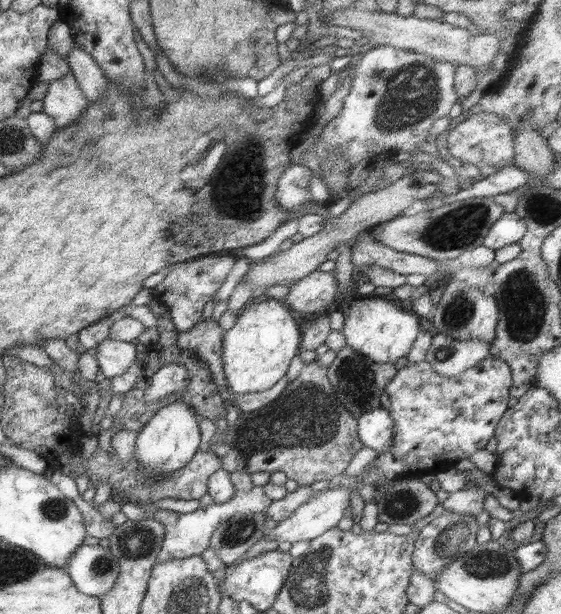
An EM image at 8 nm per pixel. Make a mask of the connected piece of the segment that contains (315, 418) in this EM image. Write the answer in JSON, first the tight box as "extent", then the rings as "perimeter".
{"extent":[210,360,362,486],"perimeter":[[[318,360],[311,362],[309,364],[305,364],[297,378],[295,380],[289,382],[287,384],[286,390],[281,394],[279,399],[272,401],[269,405],[258,409],[257,411],[253,411],[251,413],[241,412],[240,413],[240,420],[237,424],[232,428],[228,425],[227,436],[225,436],[225,440],[221,442],[221,444],[210,445],[210,451],[215,453],[217,457],[221,458],[221,463],[223,465],[223,469],[227,472],[235,472],[235,471],[247,471],[248,473],[255,473],[255,472],[269,472],[270,474],[282,471],[285,473],[288,479],[293,480],[299,484],[299,486],[311,486],[315,482],[319,481],[336,481],[339,479],[340,475],[345,473],[347,466],[351,459],[353,459],[353,455],[362,448],[361,440],[358,436],[357,431],[357,418],[353,417],[339,401],[337,401],[337,397],[333,393],[333,387],[331,387],[331,382],[327,377],[327,368],[323,368],[323,366],[319,365]]]}

